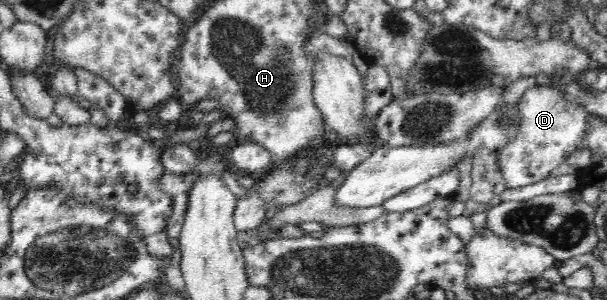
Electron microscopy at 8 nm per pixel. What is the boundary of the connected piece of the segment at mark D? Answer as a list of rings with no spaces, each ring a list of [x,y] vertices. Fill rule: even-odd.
[[[536,85],[527,89],[518,101],[519,112],[523,114],[519,135],[509,137],[507,145],[496,152],[499,169],[503,170],[503,176],[509,188],[523,187],[537,183],[551,173],[560,163],[563,163],[569,155],[577,151],[578,141],[586,128],[586,119],[591,116],[580,107],[574,105],[562,97],[558,86]]]

